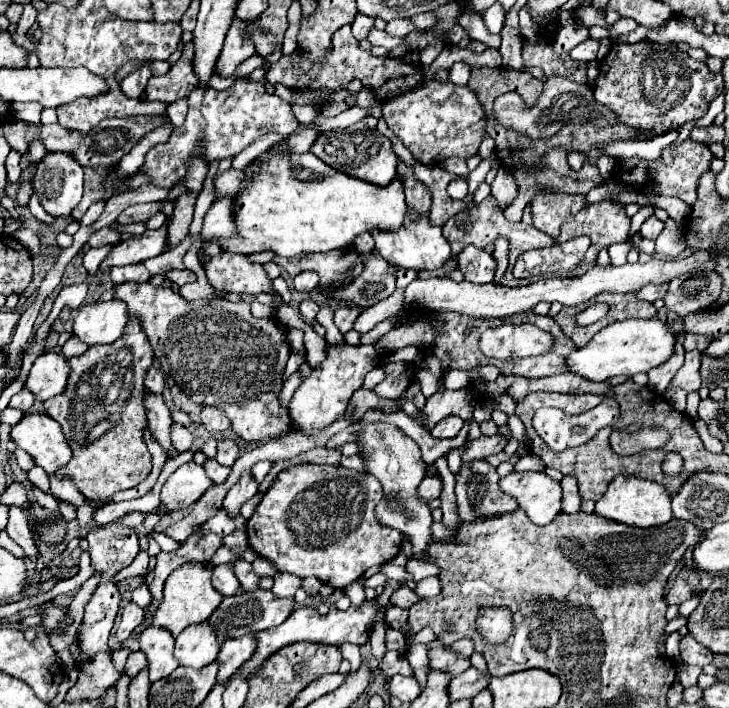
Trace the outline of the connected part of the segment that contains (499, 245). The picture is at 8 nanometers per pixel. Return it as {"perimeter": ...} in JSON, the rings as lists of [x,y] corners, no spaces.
{"perimeter":[[[497,239],[497,241],[495,241],[495,251],[493,251],[493,257],[499,261],[499,263],[497,263],[495,283],[501,281],[505,269],[507,269],[507,253],[509,253],[509,243],[507,243],[505,239]]]}

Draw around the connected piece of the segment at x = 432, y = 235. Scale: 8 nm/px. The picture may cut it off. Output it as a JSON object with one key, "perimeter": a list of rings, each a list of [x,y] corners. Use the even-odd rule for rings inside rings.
{"perimeter":[[[407,207],[407,215],[405,215],[403,225],[399,229],[395,229],[395,231],[371,231],[371,235],[375,239],[375,249],[379,251],[379,255],[387,263],[403,267],[403,269],[435,271],[435,269],[443,267],[443,263],[451,255],[451,247],[449,247],[447,239],[443,237],[441,227],[431,225],[429,213],[417,215],[415,219],[411,219],[411,207]]]}

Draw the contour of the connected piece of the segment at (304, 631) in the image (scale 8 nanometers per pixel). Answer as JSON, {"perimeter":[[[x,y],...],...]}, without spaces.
{"perimeter":[[[365,599],[361,605],[357,607],[349,607],[347,611],[339,611],[339,609],[331,609],[327,615],[319,615],[315,611],[315,607],[311,605],[301,605],[297,607],[289,619],[285,623],[281,623],[279,627],[271,627],[269,631],[261,631],[255,635],[257,639],[257,649],[253,653],[253,657],[249,661],[243,663],[243,667],[239,669],[241,675],[245,675],[245,679],[257,671],[257,667],[261,667],[261,663],[273,655],[273,651],[279,651],[281,647],[295,643],[295,641],[315,641],[315,643],[325,643],[325,645],[343,645],[343,643],[355,643],[355,645],[365,645],[371,637],[371,625],[375,625],[379,613],[385,619],[385,607],[377,605],[377,599]]]}

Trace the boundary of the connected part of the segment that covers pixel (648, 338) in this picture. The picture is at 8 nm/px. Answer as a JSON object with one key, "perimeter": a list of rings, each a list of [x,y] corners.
{"perimeter":[[[657,317],[653,319],[625,319],[619,323],[611,323],[609,327],[595,333],[595,337],[581,349],[575,349],[567,357],[567,369],[573,375],[581,375],[589,381],[609,381],[615,375],[629,375],[649,371],[665,363],[675,345],[677,337],[661,323]]]}

